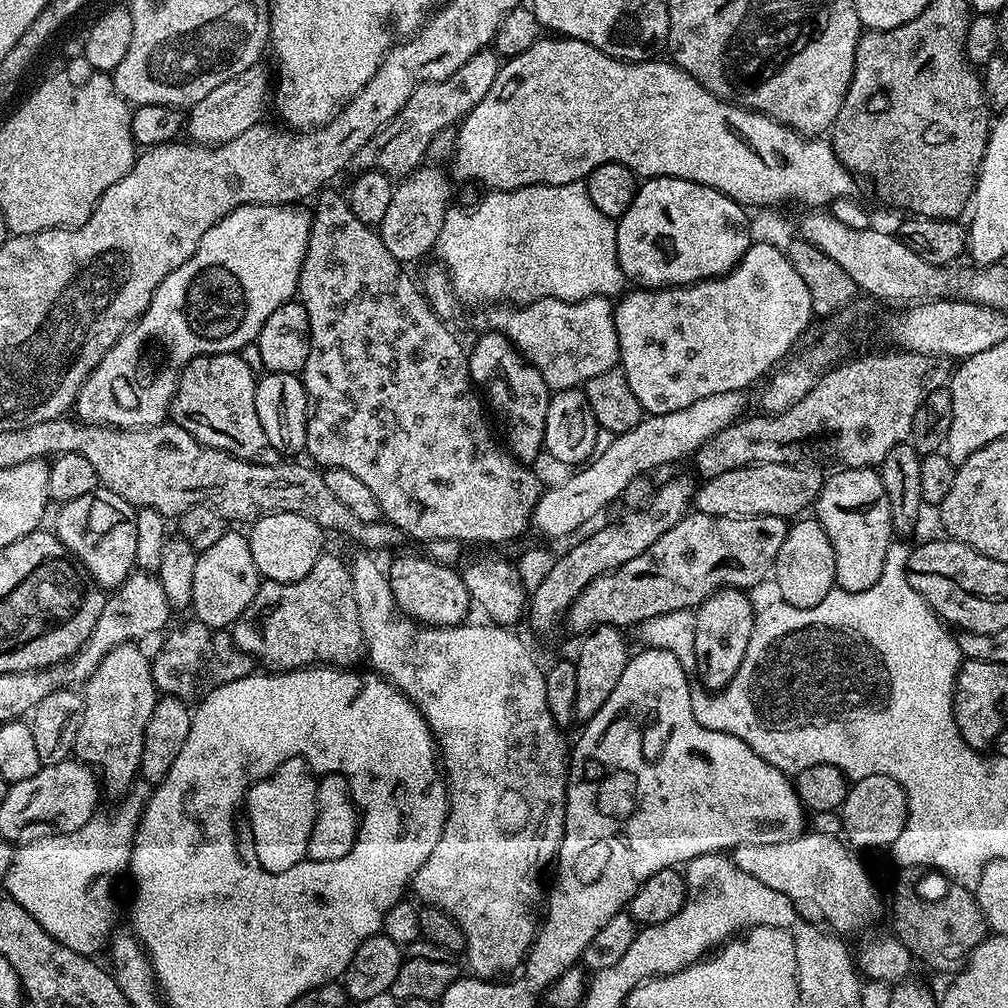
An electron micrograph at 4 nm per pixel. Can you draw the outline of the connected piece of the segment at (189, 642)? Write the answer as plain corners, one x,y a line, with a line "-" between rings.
199,622
184,624
163,637
164,645
151,657
152,677
157,693
185,702
199,702
218,686
234,682
254,672
254,661
232,641
227,631

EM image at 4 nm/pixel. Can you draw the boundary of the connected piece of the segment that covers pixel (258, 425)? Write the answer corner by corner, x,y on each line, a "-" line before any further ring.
223,352
213,356
199,356
190,361
180,374
180,381
172,399
171,423
182,426
182,430
186,430
207,448
221,448
239,460
249,460
251,464
279,464
282,453
274,450
274,446
270,446
270,438
266,438
266,430
262,430
262,422
258,422
257,377
252,376
251,366
242,357
243,355
234,352

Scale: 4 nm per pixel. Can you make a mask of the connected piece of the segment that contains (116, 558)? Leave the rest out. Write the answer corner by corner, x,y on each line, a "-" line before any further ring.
98,486
82,498
59,505
54,531
65,546
80,562
81,568
91,576
101,589
115,590
136,568
134,545
138,540
136,509
127,504
118,494

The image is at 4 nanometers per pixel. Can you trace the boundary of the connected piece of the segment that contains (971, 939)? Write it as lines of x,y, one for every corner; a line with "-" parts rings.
904,870
899,874
901,876
892,888
891,931
917,961
925,960
940,972
955,973
963,967
970,953
986,939
984,915
975,895
969,889
952,886
941,900
927,902
916,892
917,873

